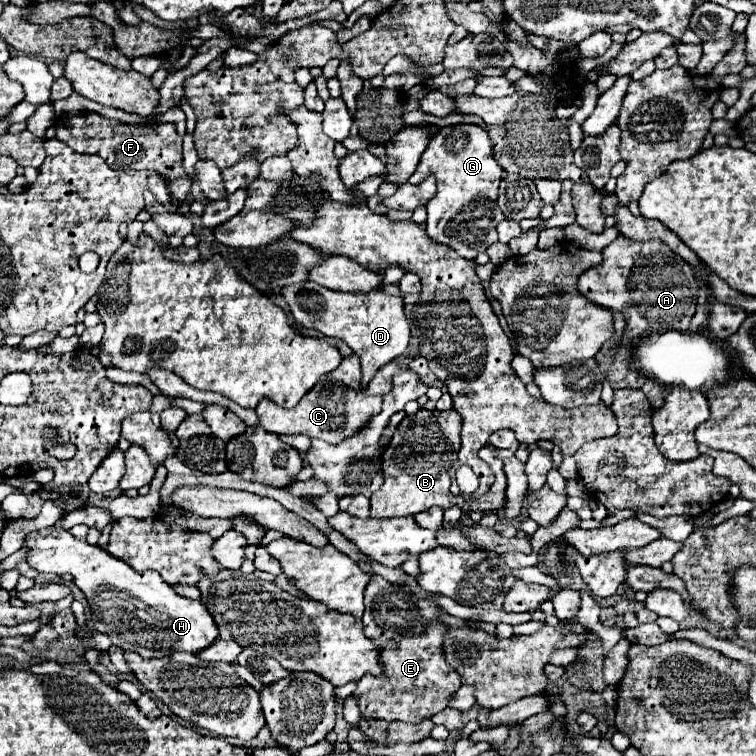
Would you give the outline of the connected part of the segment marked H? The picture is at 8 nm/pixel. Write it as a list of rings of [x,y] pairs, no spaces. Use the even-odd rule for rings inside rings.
[[[43,527],[43,529],[37,529],[37,531],[31,531],[31,533],[27,533],[27,537],[25,537],[25,547],[29,549],[29,553],[27,553],[27,563],[35,569],[35,571],[39,571],[39,573],[71,573],[73,577],[75,577],[75,585],[85,593],[85,597],[87,597],[87,601],[89,601],[89,607],[91,607],[91,621],[93,621],[93,627],[99,631],[99,633],[105,633],[115,645],[119,645],[121,649],[129,649],[129,651],[135,651],[135,653],[139,653],[141,657],[163,657],[163,655],[169,655],[169,653],[175,653],[175,651],[187,651],[187,653],[199,653],[201,649],[207,649],[217,637],[219,637],[219,631],[217,631],[217,625],[215,625],[215,621],[213,621],[213,617],[207,613],[207,607],[201,603],[201,601],[193,601],[193,599],[185,599],[185,597],[181,597],[181,595],[177,595],[175,591],[173,591],[173,587],[171,585],[167,585],[163,579],[161,579],[161,575],[159,573],[155,573],[155,571],[143,571],[143,573],[139,573],[139,571],[135,571],[135,569],[131,569],[125,561],[119,561],[117,557],[111,557],[111,555],[107,555],[105,553],[105,549],[101,549],[101,547],[97,547],[97,545],[89,545],[87,541],[79,541],[79,539],[75,539],[69,531],[63,531],[63,529],[57,529],[57,527]]]

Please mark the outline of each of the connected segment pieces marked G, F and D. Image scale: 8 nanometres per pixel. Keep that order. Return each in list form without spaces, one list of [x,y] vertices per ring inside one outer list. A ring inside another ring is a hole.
[[[479,125],[443,127],[431,137],[409,183],[417,185],[429,175],[437,179],[439,187],[437,195],[427,203],[425,231],[431,241],[455,249],[465,259],[475,259],[477,253],[487,251],[489,245],[497,243],[497,225],[505,219],[497,205],[497,189],[503,169],[493,159],[487,131]],[[469,207],[471,213],[465,213]]]
[[[81,113],[81,115],[61,115],[55,121],[57,139],[67,143],[77,153],[89,153],[99,155],[107,161],[111,169],[123,169],[123,171],[141,171],[149,169],[167,179],[169,191],[177,201],[185,201],[191,183],[183,169],[183,157],[181,157],[181,143],[183,137],[177,135],[173,123],[159,123],[155,127],[147,125],[127,125],[119,121],[105,119],[97,113]]]
[[[305,281],[283,287],[281,295],[287,299],[291,313],[301,327],[317,329],[327,337],[337,337],[353,349],[353,353],[361,359],[361,389],[369,385],[379,367],[399,357],[409,345],[411,327],[403,313],[403,297],[391,297],[383,289],[375,289],[369,295],[339,293],[325,289],[313,281]]]

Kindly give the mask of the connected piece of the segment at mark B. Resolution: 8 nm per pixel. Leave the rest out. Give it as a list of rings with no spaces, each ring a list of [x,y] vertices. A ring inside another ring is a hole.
[[[419,409],[415,415],[407,415],[401,425],[397,427],[389,447],[381,455],[381,471],[383,471],[383,485],[371,495],[371,517],[403,517],[403,515],[417,515],[431,507],[459,507],[463,513],[469,511],[489,511],[501,509],[505,497],[505,473],[503,463],[499,461],[497,467],[497,481],[489,489],[487,495],[479,497],[477,501],[469,501],[457,497],[449,491],[449,465],[457,459],[461,447],[461,417],[451,411],[427,411]]]

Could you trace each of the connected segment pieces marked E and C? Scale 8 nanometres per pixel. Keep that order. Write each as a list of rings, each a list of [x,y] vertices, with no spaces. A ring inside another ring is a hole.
[[[429,625],[427,633],[419,637],[403,637],[399,647],[383,649],[379,661],[385,667],[381,677],[363,677],[353,691],[359,703],[363,719],[383,719],[383,721],[407,721],[419,723],[443,711],[451,695],[461,687],[461,677],[457,671],[449,669],[443,659],[441,639],[447,635],[443,625]]]
[[[315,385],[293,409],[281,409],[273,401],[263,399],[255,411],[259,417],[259,425],[263,429],[267,429],[269,433],[307,435],[311,439],[315,437],[315,439],[323,439],[323,441],[335,445],[335,443],[341,443],[341,441],[353,437],[355,433],[359,433],[369,423],[371,415],[377,415],[381,411],[381,395],[365,395],[363,391],[347,389],[347,393],[341,395],[341,401],[339,401],[337,391],[327,391],[327,389],[319,391],[319,385]]]

